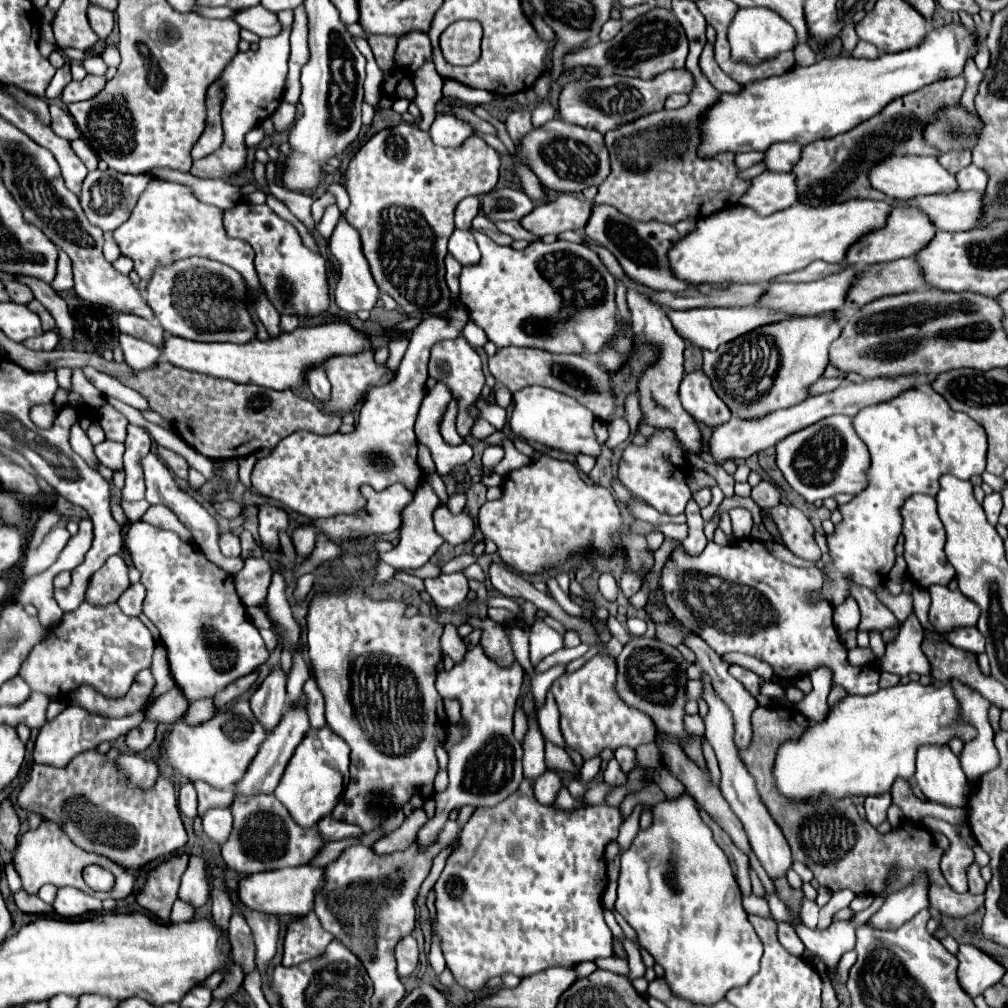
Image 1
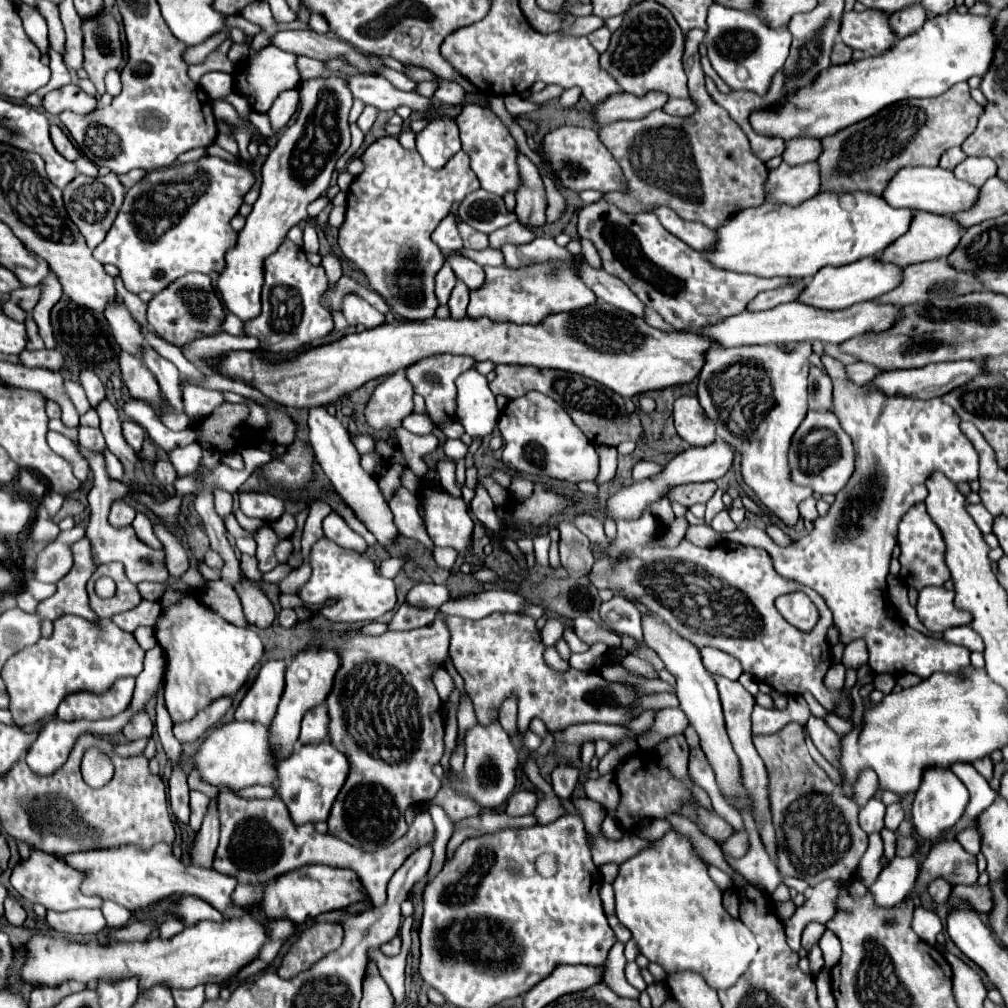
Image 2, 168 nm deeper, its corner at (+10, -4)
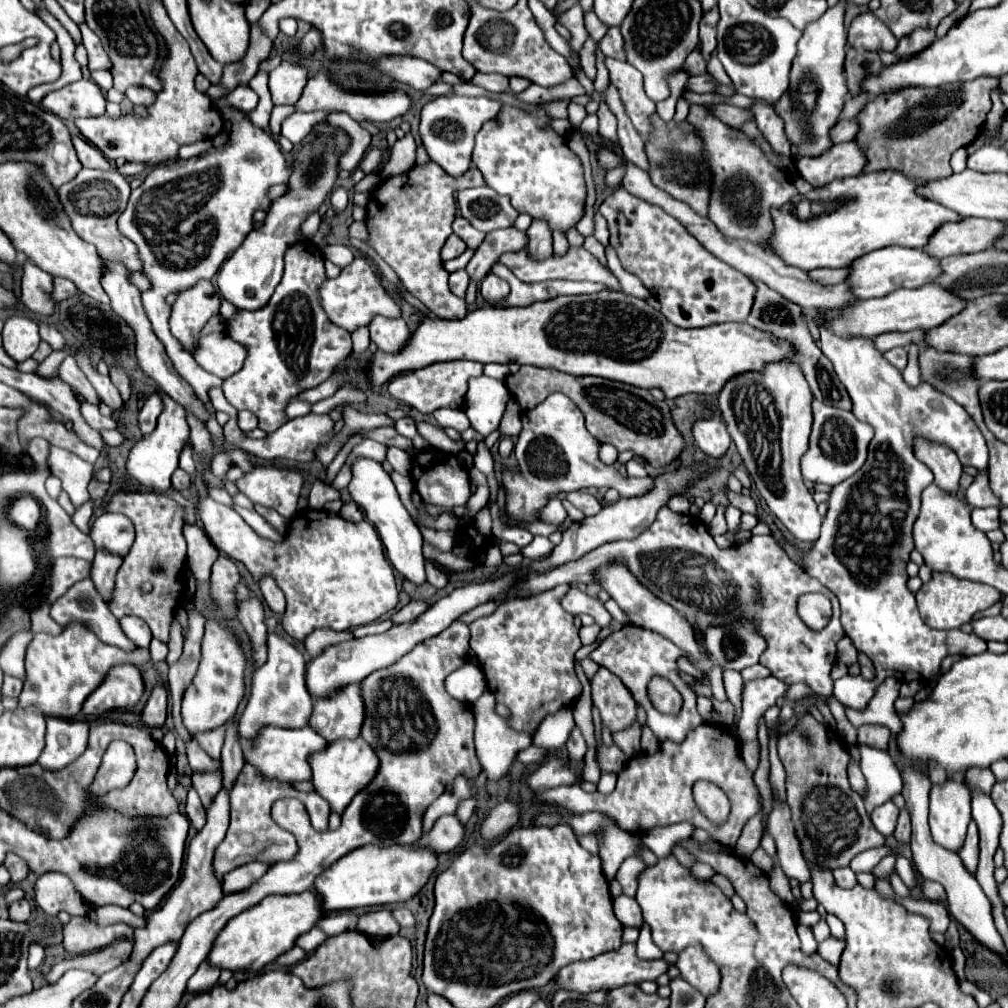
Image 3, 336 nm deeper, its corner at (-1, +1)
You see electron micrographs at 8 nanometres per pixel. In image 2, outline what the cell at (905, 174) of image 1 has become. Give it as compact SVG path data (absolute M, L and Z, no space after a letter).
M940 166L900 168L894 174L894 180L890 180L890 184L886 186L886 192L882 192L882 198L894 208L914 208L932 214L950 214L950 212L966 210L976 202L976 196L978 196L978 188L958 180L950 170L944 170Z

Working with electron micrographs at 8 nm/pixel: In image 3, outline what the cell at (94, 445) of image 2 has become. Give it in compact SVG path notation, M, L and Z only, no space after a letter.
M81 401L81 415L83 419L89 423L89 427L93 427L95 431L103 431L103 429L115 429L117 421L113 417L105 417L99 413L97 405L91 405L87 401Z

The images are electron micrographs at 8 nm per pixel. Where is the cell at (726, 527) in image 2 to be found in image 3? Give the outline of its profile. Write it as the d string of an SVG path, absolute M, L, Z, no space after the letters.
M727 507L725 509L725 521L727 521L727 527L729 531L735 531L739 527L739 519L741 519L741 511L737 507Z

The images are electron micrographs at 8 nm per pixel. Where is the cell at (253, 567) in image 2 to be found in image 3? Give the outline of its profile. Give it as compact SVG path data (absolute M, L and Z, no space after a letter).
M265 577L265 579L261 579L261 583L259 583L259 587L261 587L261 591L263 591L263 597L265 597L265 603L269 605L269 609L273 611L273 613L285 613L285 595L281 593L281 589L273 583L273 579L271 577Z

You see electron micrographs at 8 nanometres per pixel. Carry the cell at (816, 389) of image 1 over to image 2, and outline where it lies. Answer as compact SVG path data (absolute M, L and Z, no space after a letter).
M856 362L856 364L850 364L846 366L846 374L848 374L848 380L854 382L854 384L866 384L870 382L876 374L880 374L880 370L872 364L864 364L864 362Z

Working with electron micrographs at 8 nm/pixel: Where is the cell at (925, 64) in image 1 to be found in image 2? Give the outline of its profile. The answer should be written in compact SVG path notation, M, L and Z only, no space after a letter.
M958 12L930 18L918 32L896 40L882 56L868 56L838 66L832 64L822 70L822 76L810 88L802 88L794 100L786 100L784 96L782 112L754 112L750 124L762 136L782 136L784 140L808 136L822 140L898 100L940 96L958 82L984 76L994 52L992 18L994 14L972 16Z

